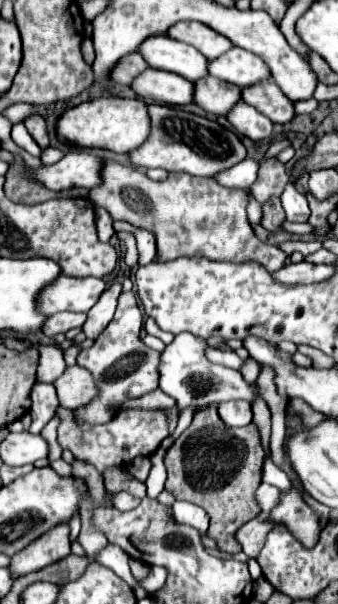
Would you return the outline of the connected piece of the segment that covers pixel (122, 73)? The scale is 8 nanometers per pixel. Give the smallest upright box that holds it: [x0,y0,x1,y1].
[110,52,148,84]

